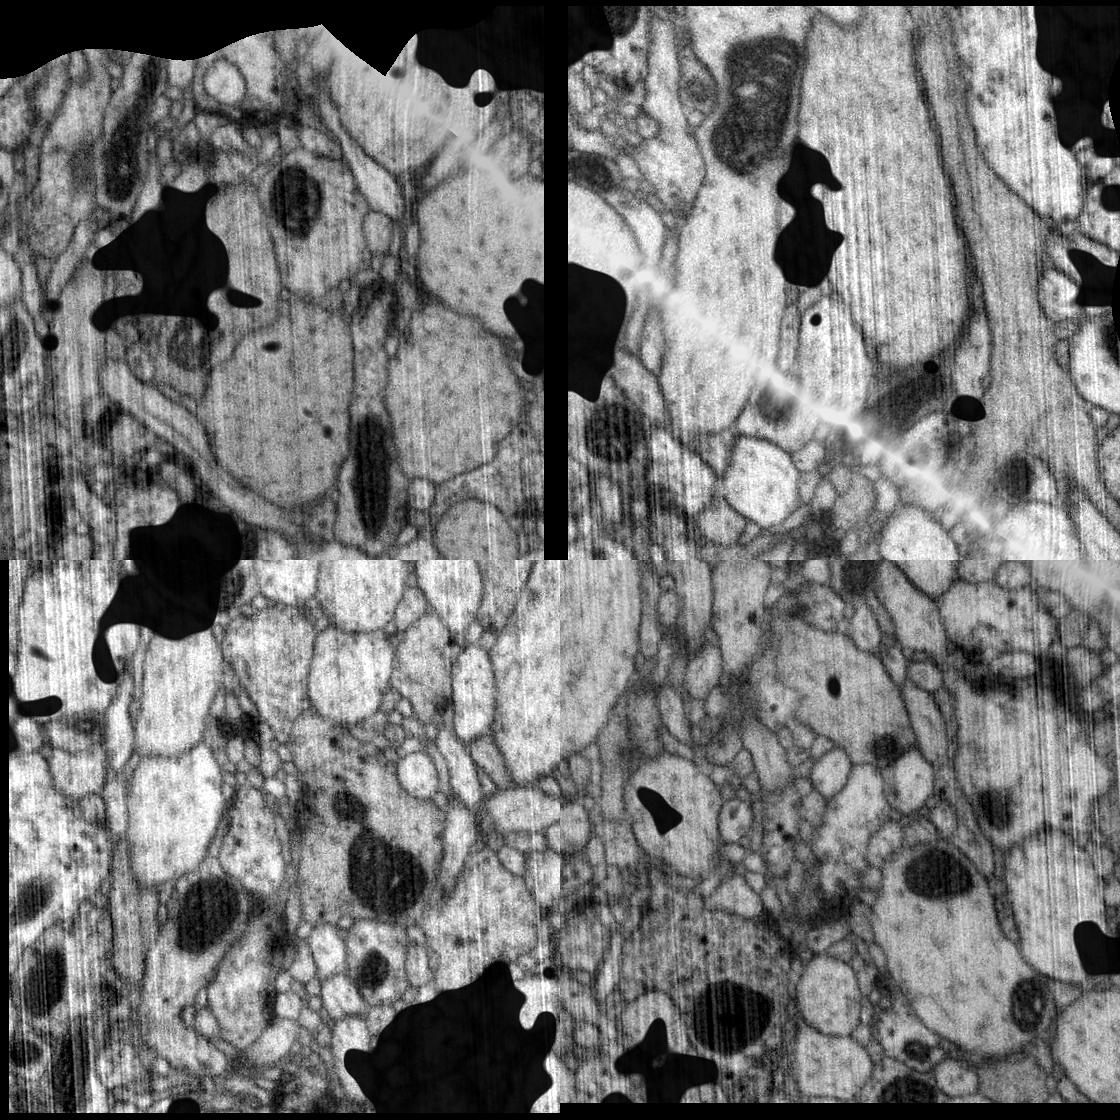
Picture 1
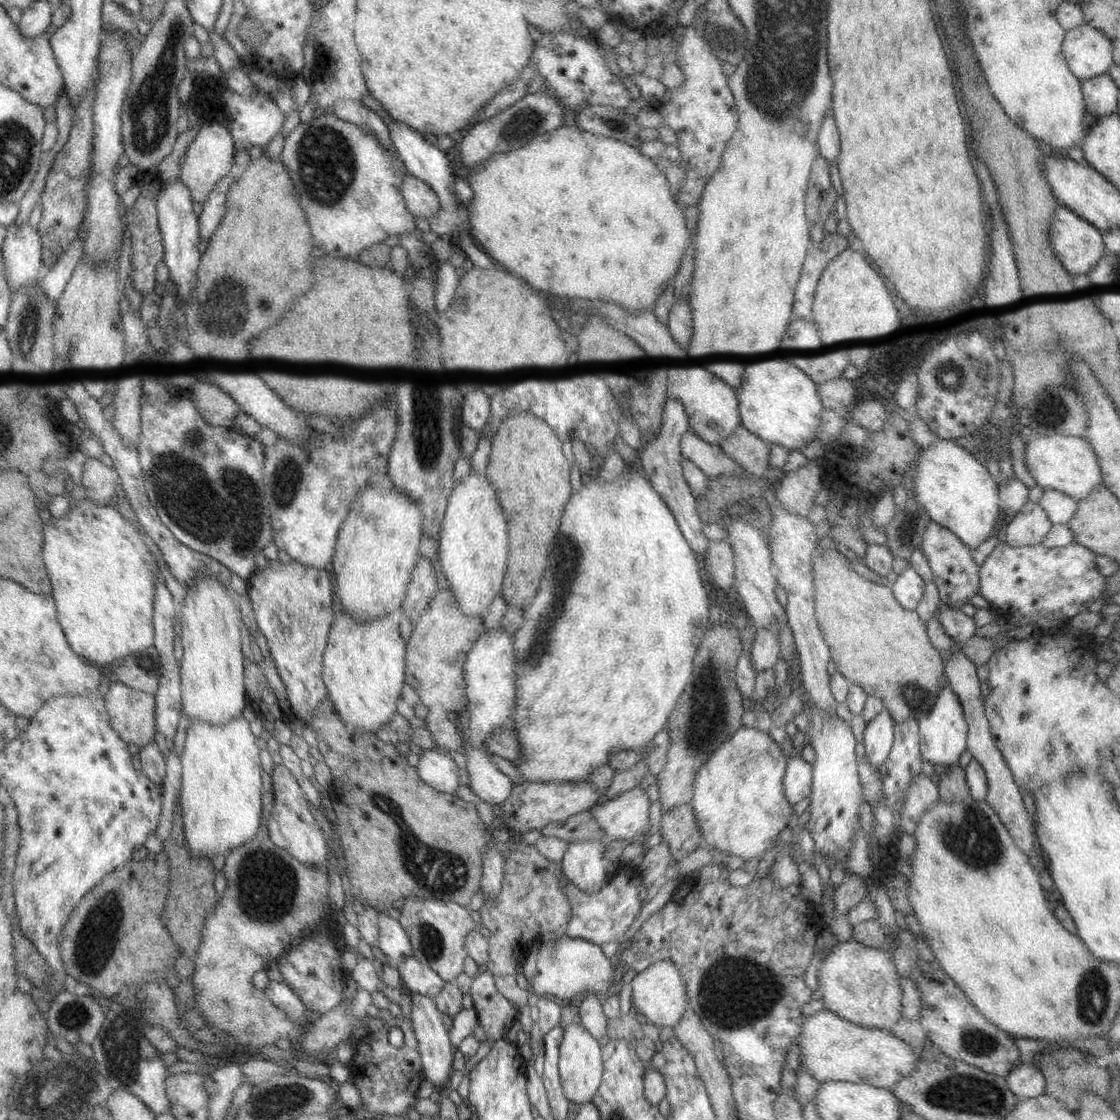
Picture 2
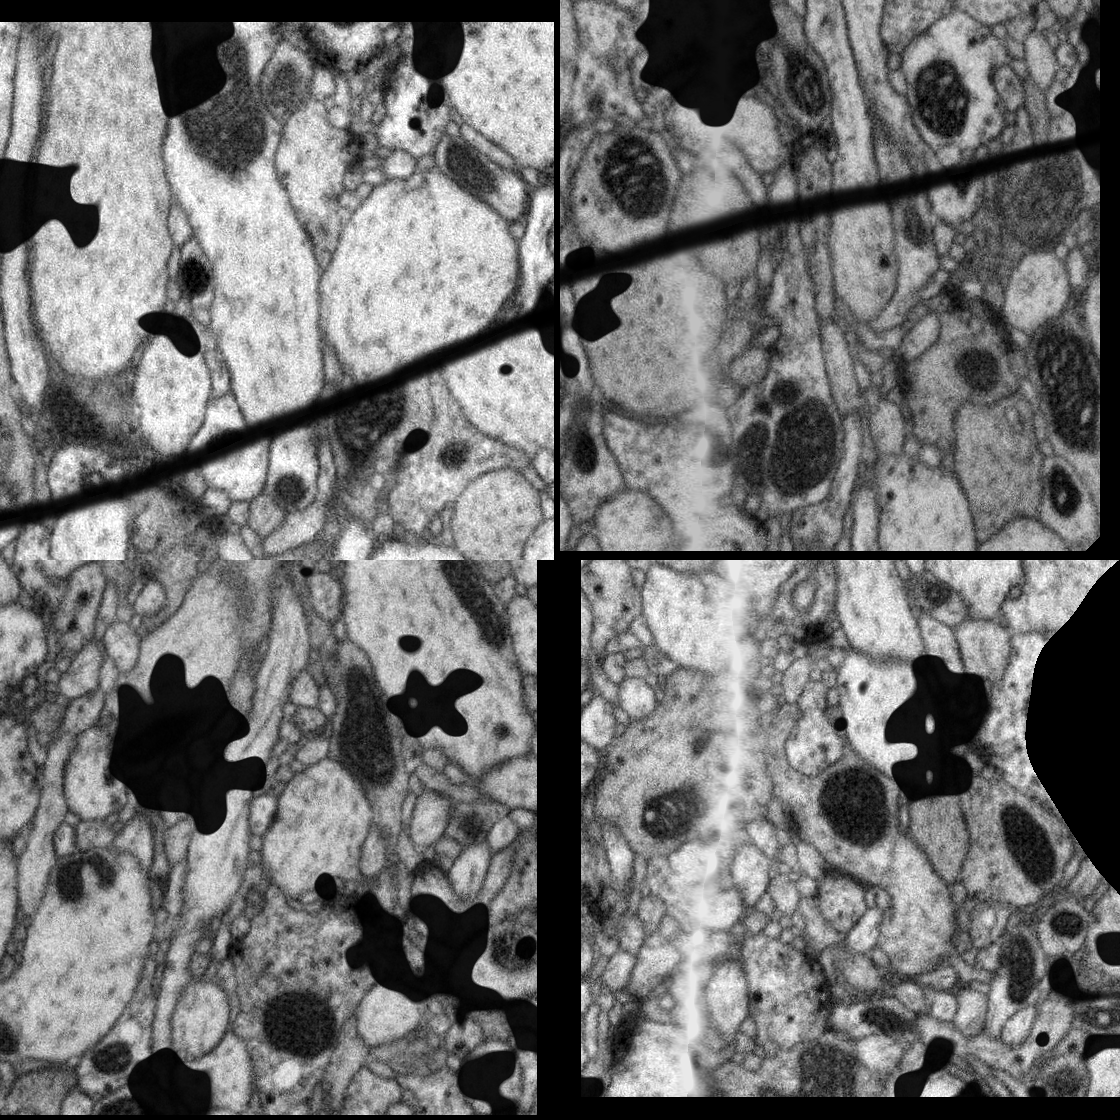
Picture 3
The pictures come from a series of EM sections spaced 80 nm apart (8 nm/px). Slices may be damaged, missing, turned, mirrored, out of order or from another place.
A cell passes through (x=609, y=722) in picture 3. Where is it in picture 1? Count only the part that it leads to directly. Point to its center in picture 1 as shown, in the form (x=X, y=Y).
(x=465, y=786)

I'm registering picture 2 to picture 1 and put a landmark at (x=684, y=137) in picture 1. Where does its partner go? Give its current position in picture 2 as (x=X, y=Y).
(x=722, y=88)

